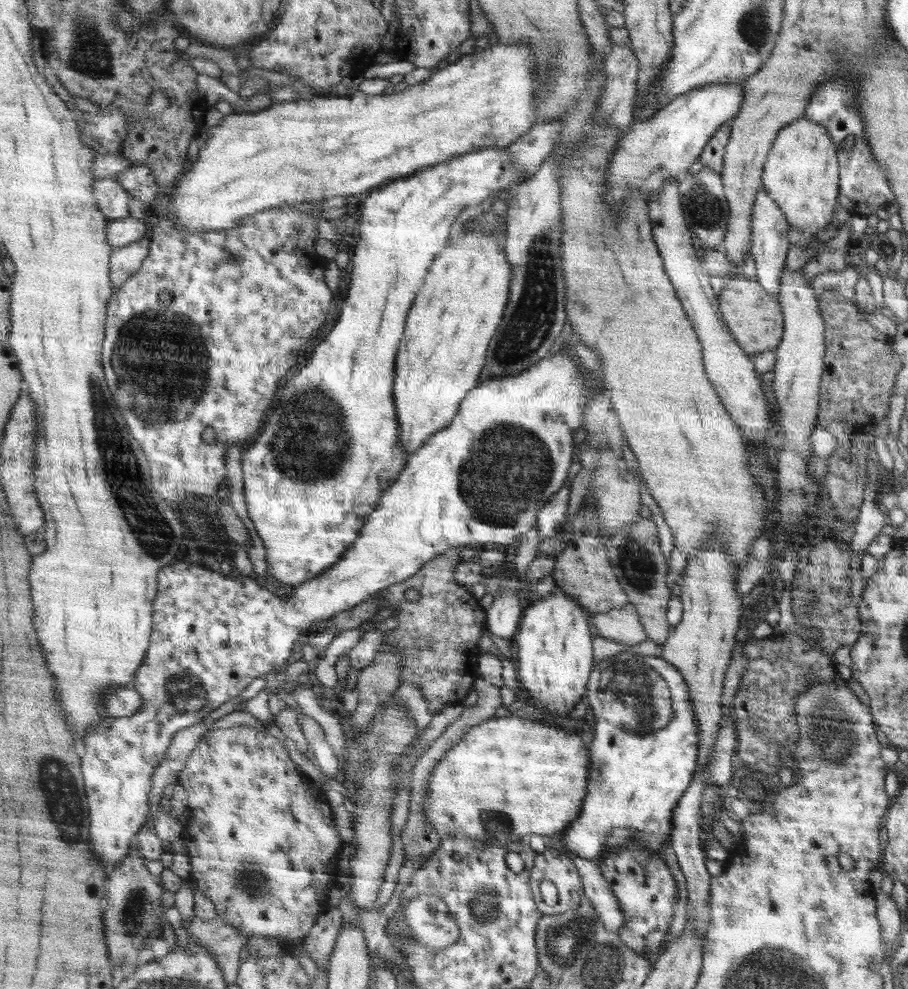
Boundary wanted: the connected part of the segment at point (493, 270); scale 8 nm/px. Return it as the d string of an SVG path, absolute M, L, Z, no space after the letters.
M481 232L463 234L461 240L449 242L447 250L435 260L431 272L427 274L427 282L421 288L415 308L411 308L411 316L407 322L407 336L403 338L397 374L395 374L395 410L399 418L399 432L403 440L403 448L409 460L439 432L449 428L453 420L459 416L463 402L469 392L477 388L481 370L487 368L487 352L491 348L491 340L495 338L499 326L503 324L505 308L511 298L511 264L505 254L505 246L499 246L499 240L483 236Z

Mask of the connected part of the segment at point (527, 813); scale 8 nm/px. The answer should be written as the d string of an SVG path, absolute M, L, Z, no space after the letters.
M493 716L491 720L479 724L477 728L473 728L461 742L459 746L455 746L449 756L445 756L439 766L435 768L433 780L431 780L431 796L427 800L427 808L425 814L429 816L429 820L433 822L433 826L439 830L441 838L469 838L469 840L477 840L477 842L487 842L489 846L509 846L513 842L525 842L527 836L555 836L555 834L563 834L563 830L575 822L583 810L583 800L587 798L587 770L589 770L589 758L587 758L587 748L581 740L579 734L575 732L565 732L563 728L555 726L555 724L543 724L537 720L525 720L519 716L507 716L499 718Z

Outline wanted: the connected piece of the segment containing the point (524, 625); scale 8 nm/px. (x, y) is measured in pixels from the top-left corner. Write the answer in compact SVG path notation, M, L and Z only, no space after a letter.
M555 586L545 598L533 602L523 614L517 634L519 668L517 678L523 688L539 700L543 708L563 716L585 694L585 680L591 670L591 632L587 616L575 604L575 596Z

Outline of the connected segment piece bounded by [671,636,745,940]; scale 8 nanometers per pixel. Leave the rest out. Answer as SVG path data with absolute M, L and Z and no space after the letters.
M745 636L741 638L741 642L737 644L735 648L735 664L729 666L727 670L727 678L725 678L725 694L723 694L723 704L729 706L729 716L725 718L725 724L723 724L723 730L717 738L717 750L715 750L715 762L707 768L707 772L701 772L699 776L693 776L693 782L691 786L687 788L687 792L683 794L679 806L675 808L675 816L673 816L673 840L671 840L671 848L675 852L675 858L677 858L677 864L685 876L685 884L687 884L687 912L689 912L689 918L695 918L695 924L699 926L699 930L703 932L703 940L705 940L705 932L707 932L707 926L709 926L709 872L705 868L705 854L703 854L703 846L699 844L699 834L701 834L701 824L699 824L699 806L701 806L701 794L703 794L703 788L705 788L705 780L711 780L715 782L717 786L721 788L731 788L733 782L731 782L731 752L733 752L733 746L737 736L735 736L735 724L733 724L733 716L731 716L731 702L735 698L735 690L741 682L741 672L745 672L745 658L741 656L741 644L745 642Z

